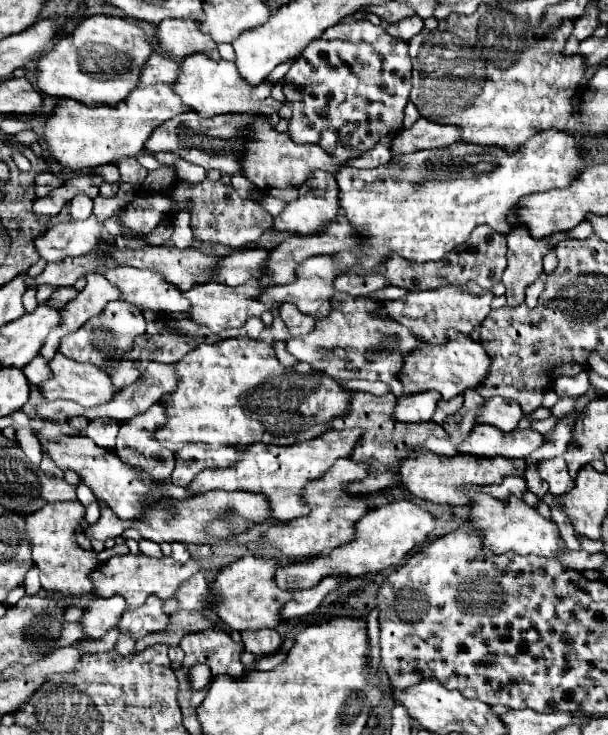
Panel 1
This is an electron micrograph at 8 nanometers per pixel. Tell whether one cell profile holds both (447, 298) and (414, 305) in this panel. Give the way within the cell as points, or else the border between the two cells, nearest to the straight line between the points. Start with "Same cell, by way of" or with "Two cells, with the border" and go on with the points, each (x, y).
Same cell, by way of (428, 299)

